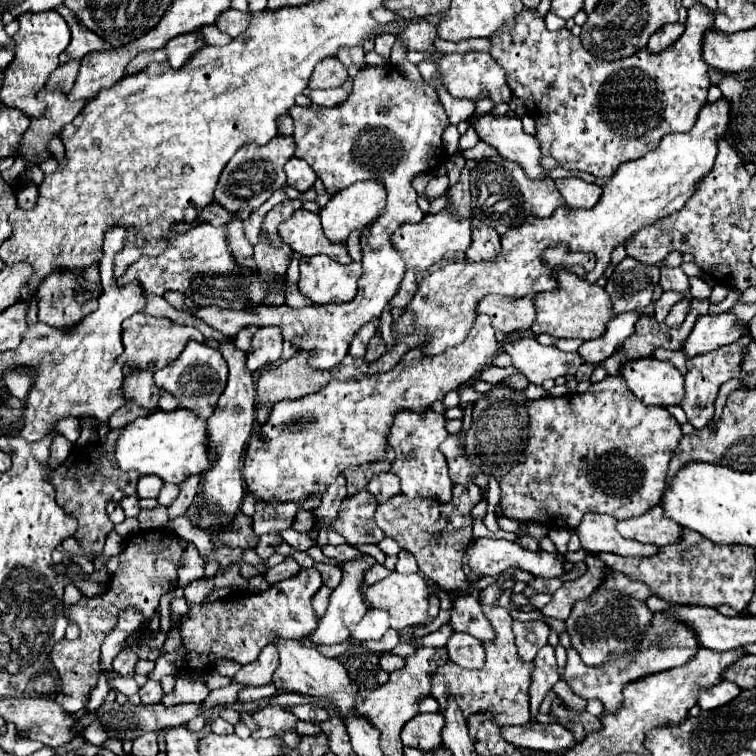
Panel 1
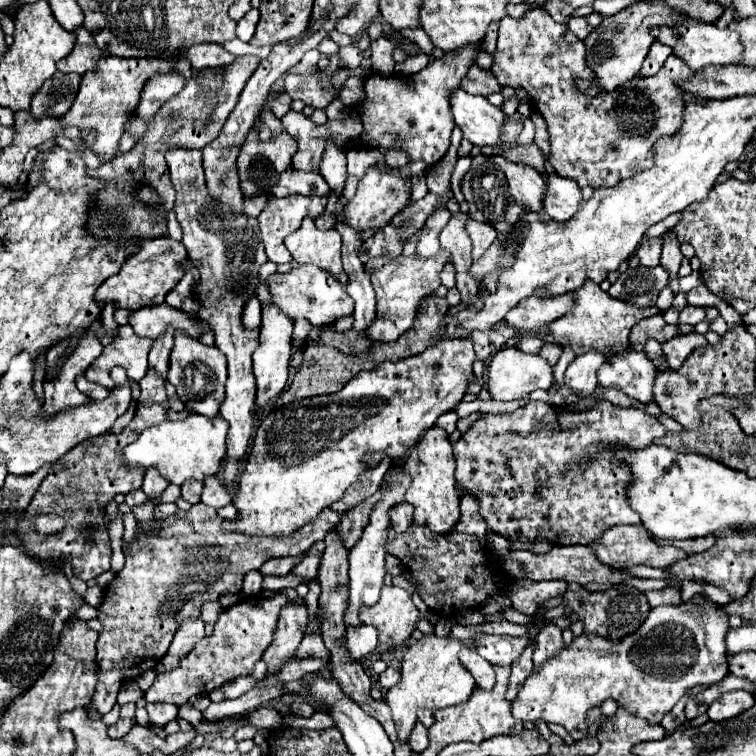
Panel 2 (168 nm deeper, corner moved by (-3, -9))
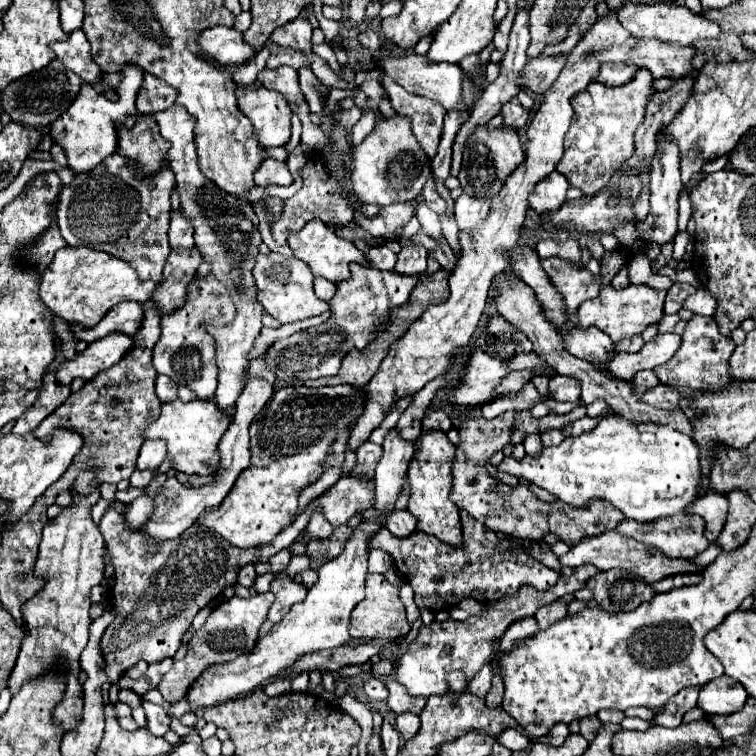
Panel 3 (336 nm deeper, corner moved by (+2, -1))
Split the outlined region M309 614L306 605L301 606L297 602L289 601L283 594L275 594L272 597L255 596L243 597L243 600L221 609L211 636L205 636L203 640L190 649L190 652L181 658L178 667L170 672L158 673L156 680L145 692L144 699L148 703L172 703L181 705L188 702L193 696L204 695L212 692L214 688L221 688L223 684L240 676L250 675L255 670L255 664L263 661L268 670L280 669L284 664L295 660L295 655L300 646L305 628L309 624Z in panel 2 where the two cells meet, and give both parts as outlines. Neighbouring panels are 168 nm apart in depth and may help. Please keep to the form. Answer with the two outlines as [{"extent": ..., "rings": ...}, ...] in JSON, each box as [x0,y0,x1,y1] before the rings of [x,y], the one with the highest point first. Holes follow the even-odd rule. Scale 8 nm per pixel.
[{"extent":[144,593,289,705],"rings":[[[276,593],[265,598],[244,596],[237,604],[225,610],[221,609],[212,635],[199,640],[190,652],[181,658],[177,668],[170,672],[158,673],[154,683],[145,692],[144,699],[148,703],[181,705],[193,696],[207,694],[235,678],[250,675],[255,670],[255,664],[261,661],[266,648],[272,644],[280,612],[286,603],[289,603],[289,600],[284,593]]]},{"extent":[261,601,309,670],"rings":[[[289,601],[283,606],[272,644],[261,656],[268,670],[280,669],[284,664],[295,660],[305,628],[309,624],[306,605]]]}]

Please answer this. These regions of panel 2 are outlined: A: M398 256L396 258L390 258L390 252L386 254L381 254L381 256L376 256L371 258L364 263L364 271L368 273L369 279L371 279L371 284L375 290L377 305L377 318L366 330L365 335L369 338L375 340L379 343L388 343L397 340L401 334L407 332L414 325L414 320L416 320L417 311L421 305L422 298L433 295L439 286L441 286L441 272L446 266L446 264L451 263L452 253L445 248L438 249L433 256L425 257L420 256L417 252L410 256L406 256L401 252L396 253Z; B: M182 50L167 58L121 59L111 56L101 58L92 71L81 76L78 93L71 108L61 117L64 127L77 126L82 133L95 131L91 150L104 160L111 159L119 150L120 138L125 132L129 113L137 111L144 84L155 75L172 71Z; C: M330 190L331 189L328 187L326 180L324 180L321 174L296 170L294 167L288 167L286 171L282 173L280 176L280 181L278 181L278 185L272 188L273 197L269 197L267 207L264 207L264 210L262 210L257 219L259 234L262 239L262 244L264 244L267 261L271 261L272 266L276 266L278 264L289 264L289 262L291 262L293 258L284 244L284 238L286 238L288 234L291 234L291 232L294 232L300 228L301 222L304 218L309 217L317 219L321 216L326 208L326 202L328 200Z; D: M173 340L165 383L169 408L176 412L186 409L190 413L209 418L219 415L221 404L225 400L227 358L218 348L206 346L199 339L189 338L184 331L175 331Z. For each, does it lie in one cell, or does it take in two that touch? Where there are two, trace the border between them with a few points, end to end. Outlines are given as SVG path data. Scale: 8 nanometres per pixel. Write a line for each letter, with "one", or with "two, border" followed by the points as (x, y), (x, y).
A: one
B: one
C: two, border (327, 195), (294, 194), (287, 197), (273, 197)
D: two, border (166, 382), (175, 389), (179, 400), (185, 408)

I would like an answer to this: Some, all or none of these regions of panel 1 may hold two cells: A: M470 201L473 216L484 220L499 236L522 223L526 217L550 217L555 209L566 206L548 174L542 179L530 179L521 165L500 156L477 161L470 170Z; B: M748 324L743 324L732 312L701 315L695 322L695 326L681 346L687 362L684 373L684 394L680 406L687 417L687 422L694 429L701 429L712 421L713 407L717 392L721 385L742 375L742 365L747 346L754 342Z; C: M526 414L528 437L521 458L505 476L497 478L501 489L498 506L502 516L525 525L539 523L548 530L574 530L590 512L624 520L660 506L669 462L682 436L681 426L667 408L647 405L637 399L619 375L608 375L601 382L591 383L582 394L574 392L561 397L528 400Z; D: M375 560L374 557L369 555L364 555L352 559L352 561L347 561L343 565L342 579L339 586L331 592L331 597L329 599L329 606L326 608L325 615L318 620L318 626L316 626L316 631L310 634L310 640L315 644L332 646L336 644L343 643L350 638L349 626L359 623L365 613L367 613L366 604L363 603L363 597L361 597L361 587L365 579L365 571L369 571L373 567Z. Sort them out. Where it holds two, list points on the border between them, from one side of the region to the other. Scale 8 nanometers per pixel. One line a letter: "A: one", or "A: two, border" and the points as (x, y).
A: one
B: two, border (746, 329), (744, 328), (729, 344), (695, 354), (687, 359)
C: one
D: one

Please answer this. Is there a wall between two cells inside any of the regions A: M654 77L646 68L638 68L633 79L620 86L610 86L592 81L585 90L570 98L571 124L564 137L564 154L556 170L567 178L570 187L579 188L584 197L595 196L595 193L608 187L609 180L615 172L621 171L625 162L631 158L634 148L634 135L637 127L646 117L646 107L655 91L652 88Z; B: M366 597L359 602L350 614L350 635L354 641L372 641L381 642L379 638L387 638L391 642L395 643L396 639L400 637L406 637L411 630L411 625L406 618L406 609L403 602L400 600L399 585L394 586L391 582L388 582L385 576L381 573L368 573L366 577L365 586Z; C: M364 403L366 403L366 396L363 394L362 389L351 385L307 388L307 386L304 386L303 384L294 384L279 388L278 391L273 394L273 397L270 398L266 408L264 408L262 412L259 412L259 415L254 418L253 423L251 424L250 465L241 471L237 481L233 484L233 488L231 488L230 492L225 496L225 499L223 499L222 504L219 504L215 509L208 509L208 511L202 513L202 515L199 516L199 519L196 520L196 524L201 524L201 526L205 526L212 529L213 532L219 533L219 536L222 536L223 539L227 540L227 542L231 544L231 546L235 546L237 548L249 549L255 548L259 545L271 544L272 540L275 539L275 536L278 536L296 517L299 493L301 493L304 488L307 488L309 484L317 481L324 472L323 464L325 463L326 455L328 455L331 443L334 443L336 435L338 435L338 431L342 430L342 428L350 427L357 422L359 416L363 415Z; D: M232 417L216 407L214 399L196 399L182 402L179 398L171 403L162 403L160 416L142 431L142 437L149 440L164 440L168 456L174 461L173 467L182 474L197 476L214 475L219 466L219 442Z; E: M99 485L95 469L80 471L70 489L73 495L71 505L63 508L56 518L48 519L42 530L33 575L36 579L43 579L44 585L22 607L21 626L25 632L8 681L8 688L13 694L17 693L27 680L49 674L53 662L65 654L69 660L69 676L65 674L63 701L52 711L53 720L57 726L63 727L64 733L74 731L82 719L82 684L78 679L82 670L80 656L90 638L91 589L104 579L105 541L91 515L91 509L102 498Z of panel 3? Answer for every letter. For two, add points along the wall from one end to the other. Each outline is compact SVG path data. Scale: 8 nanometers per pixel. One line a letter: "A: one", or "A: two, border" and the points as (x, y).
A: one
B: one
C: one
D: one
E: one

